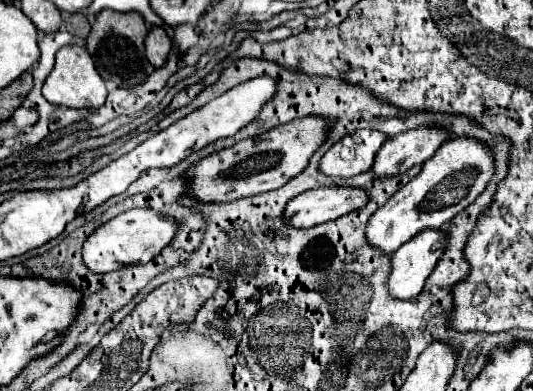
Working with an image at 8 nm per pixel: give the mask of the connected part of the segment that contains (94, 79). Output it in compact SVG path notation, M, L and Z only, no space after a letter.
M67 45L57 53L57 63L43 85L43 97L53 105L63 105L71 109L85 109L85 107L97 109L105 103L105 97L107 97L105 81L97 73L93 59L89 57L85 47Z

